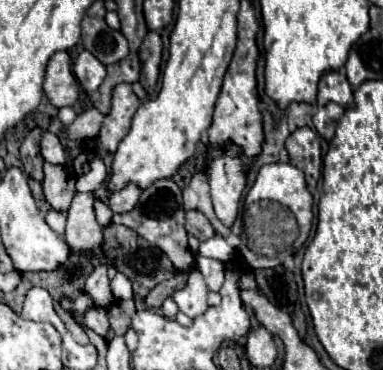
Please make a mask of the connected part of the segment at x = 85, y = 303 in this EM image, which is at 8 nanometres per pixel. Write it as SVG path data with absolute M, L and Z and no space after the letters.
M82 293L78 299L62 299L62 307L68 309L76 319L80 319L92 305L92 297L86 293Z

